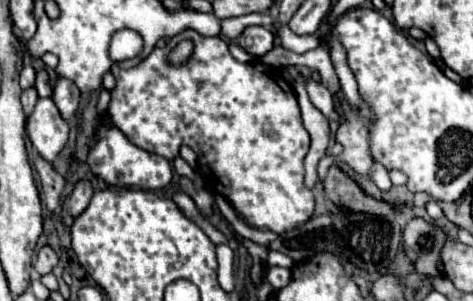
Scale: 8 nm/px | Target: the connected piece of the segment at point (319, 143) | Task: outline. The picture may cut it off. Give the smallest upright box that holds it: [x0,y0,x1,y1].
[294,80,330,188]

